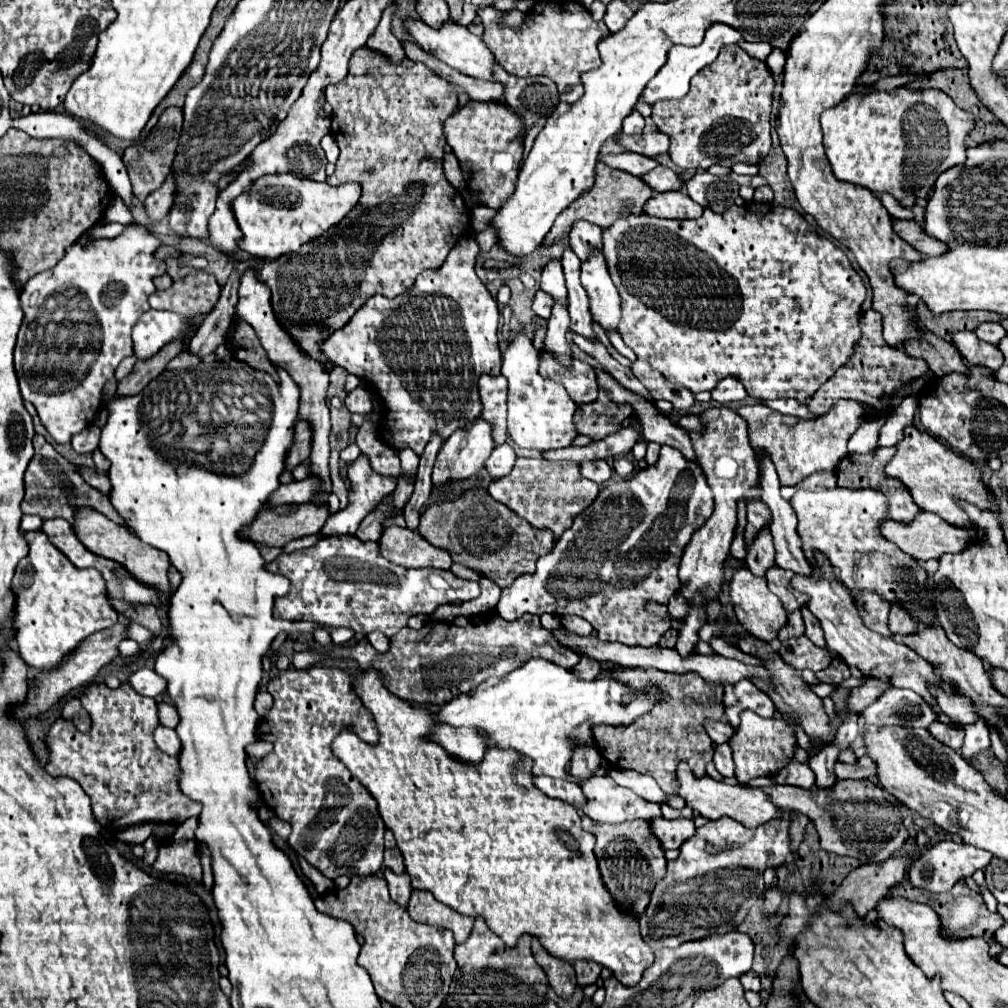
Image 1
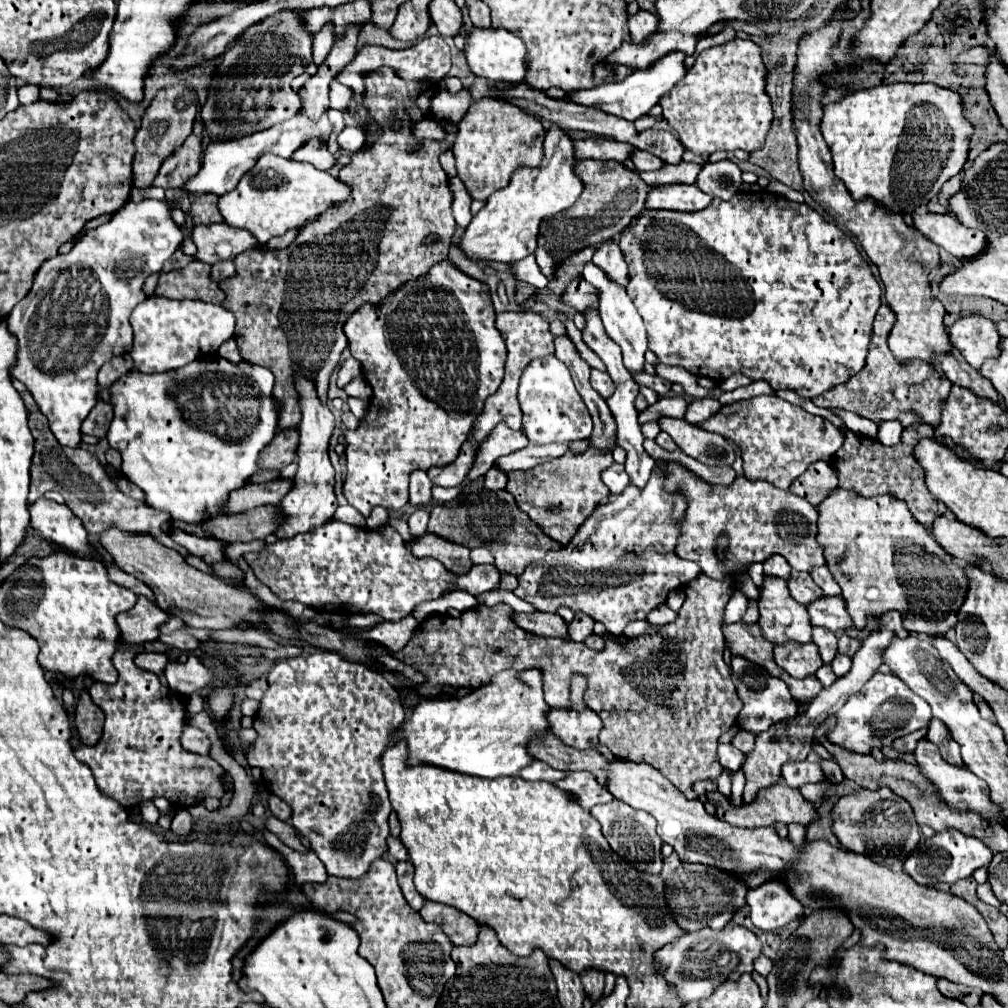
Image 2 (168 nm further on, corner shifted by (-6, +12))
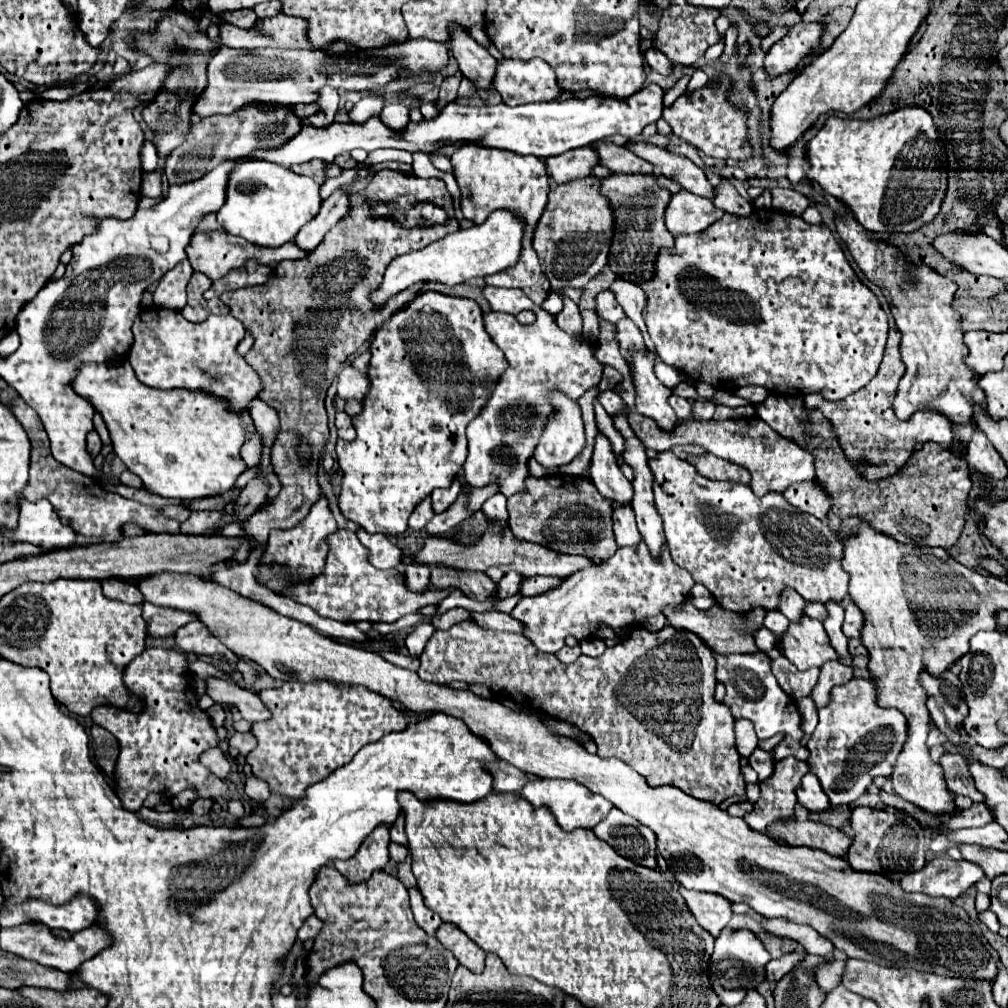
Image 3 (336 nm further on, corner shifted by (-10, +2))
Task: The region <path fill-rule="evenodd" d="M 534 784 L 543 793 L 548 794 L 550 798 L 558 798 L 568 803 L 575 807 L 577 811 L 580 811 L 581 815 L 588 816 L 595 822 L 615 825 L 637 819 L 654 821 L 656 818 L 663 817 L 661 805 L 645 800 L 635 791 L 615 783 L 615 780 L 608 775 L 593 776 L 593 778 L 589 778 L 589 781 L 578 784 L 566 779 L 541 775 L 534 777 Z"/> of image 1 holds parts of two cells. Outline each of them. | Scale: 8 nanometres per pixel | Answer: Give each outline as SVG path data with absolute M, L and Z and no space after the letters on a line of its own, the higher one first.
M541 775L534 777L534 784L538 786L543 793L548 794L550 798L558 798L570 806L575 807L577 811L582 811L588 799L584 797L580 783Z
M608 775L593 776L593 778L589 778L589 781L580 783L580 785L584 797L588 799L581 815L588 816L595 822L615 825L637 819L654 821L656 818L663 817L661 805L645 800L645 798L637 795L635 791L615 783L615 780Z

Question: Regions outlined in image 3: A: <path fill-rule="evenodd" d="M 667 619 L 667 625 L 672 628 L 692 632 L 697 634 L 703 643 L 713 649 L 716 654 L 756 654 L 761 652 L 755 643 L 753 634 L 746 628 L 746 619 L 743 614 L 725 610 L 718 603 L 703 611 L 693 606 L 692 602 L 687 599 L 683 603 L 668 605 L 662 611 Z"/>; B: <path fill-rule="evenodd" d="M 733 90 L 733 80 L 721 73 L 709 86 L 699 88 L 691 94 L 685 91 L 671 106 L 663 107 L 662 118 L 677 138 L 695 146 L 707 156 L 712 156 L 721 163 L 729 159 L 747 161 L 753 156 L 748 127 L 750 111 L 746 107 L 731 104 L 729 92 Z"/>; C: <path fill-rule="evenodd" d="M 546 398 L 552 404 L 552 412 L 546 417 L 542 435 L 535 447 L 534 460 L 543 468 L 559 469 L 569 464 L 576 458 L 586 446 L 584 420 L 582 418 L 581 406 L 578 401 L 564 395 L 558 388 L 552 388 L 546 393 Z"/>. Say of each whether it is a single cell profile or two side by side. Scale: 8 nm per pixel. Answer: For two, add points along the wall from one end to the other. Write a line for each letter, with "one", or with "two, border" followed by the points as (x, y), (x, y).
A: one
B: one
C: one

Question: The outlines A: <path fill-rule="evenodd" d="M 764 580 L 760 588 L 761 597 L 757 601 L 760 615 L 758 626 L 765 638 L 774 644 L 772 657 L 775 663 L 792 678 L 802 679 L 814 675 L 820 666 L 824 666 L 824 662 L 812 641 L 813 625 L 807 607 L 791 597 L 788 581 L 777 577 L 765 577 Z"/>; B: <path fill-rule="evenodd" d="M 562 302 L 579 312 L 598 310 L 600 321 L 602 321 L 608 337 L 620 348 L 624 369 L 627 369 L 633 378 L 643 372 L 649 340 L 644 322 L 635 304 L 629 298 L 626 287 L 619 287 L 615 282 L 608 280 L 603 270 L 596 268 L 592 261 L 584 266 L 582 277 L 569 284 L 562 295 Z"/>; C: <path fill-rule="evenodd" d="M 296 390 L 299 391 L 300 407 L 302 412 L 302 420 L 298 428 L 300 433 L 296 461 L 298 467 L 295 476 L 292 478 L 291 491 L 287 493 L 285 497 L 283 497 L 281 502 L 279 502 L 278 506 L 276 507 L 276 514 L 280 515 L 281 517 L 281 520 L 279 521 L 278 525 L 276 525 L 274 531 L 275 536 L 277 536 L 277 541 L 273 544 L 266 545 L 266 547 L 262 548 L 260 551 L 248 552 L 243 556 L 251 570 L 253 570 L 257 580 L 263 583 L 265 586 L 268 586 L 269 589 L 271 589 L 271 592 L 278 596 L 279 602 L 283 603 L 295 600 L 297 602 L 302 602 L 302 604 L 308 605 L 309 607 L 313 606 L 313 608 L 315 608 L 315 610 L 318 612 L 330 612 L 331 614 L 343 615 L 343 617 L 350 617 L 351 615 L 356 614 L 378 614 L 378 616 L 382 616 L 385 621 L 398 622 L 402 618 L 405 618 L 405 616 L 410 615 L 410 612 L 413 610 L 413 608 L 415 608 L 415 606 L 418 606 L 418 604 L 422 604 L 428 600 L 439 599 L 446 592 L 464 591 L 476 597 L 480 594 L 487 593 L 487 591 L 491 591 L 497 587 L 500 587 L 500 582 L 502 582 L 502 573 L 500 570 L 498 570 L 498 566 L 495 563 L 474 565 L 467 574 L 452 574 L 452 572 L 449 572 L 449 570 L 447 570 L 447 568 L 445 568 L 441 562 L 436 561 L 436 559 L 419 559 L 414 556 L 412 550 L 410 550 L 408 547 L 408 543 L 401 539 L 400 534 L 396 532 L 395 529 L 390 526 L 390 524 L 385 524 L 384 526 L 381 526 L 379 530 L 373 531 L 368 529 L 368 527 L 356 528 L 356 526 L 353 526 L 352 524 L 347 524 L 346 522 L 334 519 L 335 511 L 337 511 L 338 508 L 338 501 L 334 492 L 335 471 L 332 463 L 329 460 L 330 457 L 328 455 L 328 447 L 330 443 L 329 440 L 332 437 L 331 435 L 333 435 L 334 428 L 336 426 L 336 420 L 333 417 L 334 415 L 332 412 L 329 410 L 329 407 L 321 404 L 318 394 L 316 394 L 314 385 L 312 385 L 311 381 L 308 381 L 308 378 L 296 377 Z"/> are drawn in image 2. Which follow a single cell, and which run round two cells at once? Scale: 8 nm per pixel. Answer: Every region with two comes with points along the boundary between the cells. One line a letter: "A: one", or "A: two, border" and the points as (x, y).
A: two, border (812, 641), (808, 641), (805, 644), (788, 643), (774, 645)
B: two, border (581, 278), (598, 289), (598, 309)
C: two, border (333, 519), (297, 533), (294, 536), (277, 539)

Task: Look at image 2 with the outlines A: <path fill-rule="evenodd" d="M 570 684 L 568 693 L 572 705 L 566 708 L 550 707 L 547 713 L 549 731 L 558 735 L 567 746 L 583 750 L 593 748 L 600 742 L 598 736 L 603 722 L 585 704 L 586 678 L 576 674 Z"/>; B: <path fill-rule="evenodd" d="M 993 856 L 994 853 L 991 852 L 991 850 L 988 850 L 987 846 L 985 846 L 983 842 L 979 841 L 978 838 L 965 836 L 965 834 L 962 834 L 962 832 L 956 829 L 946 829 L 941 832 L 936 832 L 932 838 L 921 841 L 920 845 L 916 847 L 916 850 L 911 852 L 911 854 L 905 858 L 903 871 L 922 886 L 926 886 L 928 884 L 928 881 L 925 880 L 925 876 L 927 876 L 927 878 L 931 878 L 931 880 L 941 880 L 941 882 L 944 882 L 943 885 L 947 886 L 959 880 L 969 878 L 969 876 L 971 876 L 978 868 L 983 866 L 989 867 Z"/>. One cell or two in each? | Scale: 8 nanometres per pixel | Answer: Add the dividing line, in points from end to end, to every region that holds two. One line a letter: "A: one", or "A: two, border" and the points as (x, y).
A: one
B: one

